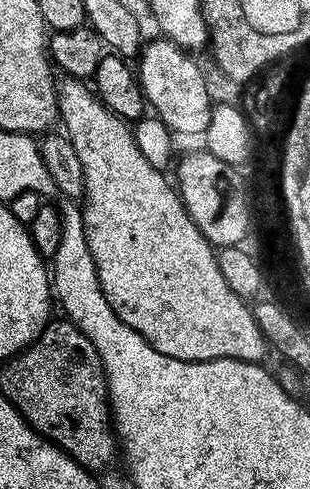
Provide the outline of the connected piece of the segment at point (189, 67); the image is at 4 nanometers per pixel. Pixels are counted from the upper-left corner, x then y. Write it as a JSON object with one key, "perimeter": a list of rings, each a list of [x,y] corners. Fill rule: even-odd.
{"perimeter":[[[167,38],[150,41],[143,47],[138,65],[138,77],[147,103],[153,113],[177,135],[205,135],[211,121],[213,101],[206,90],[206,82],[199,63],[187,51]]]}

